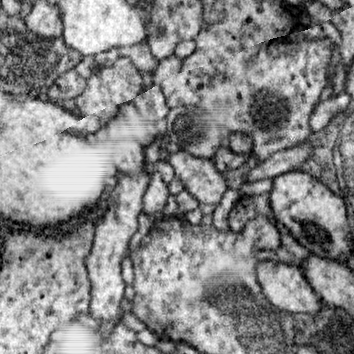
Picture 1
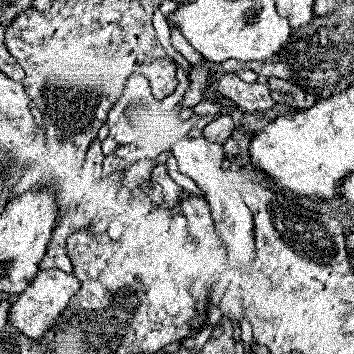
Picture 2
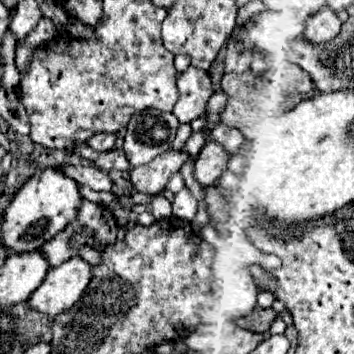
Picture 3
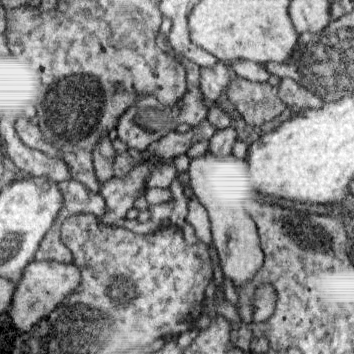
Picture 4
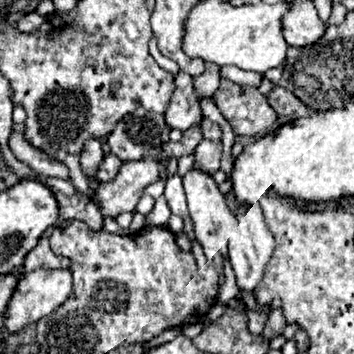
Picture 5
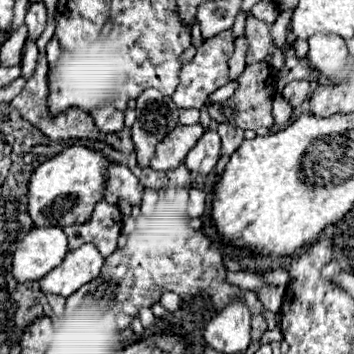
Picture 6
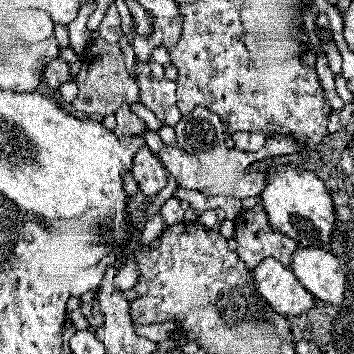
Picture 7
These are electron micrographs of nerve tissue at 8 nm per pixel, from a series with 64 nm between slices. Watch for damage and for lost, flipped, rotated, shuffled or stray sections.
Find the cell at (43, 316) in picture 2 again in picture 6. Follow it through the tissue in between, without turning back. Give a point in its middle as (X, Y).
(83, 265)

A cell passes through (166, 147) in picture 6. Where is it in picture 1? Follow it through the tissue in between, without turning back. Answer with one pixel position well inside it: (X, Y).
(199, 176)

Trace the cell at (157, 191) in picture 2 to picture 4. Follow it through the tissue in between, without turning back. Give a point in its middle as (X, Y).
(153, 197)

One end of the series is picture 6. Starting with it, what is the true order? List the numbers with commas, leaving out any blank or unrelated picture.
6, 7, 3, 1, 5, 4, 2

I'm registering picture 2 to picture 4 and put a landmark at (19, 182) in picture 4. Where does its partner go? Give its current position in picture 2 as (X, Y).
(29, 188)

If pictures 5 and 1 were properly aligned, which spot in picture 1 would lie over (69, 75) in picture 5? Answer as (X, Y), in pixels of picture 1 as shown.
(263, 71)

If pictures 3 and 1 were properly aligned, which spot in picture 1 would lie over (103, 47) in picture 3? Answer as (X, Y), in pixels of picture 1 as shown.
(259, 32)

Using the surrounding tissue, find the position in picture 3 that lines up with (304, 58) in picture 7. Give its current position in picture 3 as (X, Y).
(45, 53)

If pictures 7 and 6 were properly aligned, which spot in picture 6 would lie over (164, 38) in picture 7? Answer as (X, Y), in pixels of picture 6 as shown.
(189, 32)

